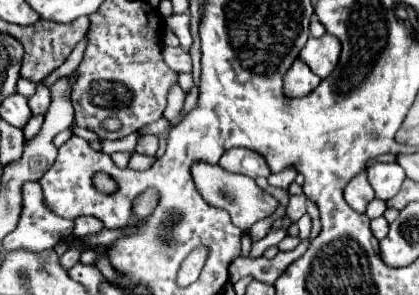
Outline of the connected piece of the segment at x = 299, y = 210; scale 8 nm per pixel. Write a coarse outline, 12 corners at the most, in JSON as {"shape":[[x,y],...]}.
{"shape":[[292,196],[288,216],[296,222],[306,214],[306,196]]}

